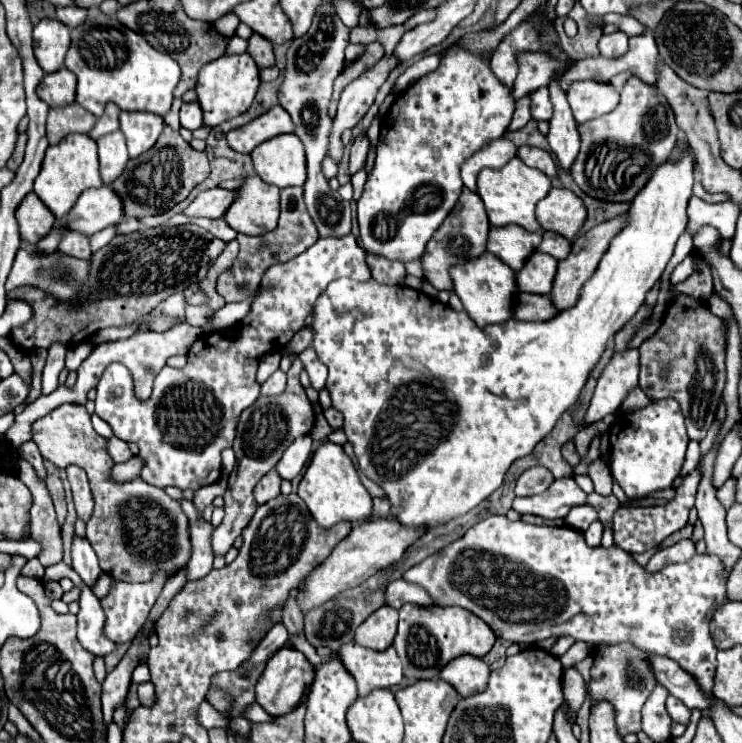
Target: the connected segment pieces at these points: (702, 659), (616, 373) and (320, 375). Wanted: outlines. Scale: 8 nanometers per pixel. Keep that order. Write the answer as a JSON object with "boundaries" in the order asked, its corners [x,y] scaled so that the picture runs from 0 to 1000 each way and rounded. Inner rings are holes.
{"boundaries":[[[[660,693],[633,709],[617,728],[550,766],[544,779],[571,790],[590,814],[617,814],[631,820],[655,836],[668,857],[690,865],[725,865],[741,855],[768,855],[776,863],[790,863],[798,868],[849,863],[876,879],[895,882],[916,892],[930,908],[938,911],[943,927],[960,938],[968,873],[962,871],[954,841],[962,820],[978,809],[973,769],[976,763],[970,752],[949,744],[935,747],[930,755],[900,760],[876,774],[849,750],[849,744],[830,734],[822,739],[792,736],[787,717],[771,709],[736,709],[706,701],[690,704],[679,693]]],[[[860,472],[827,475],[822,489],[814,494],[806,518],[801,524],[795,548],[787,561],[787,572],[803,569],[819,556],[833,553],[841,534],[860,521]]],[[[415,467],[415,470],[407,472],[402,480],[404,480],[404,486],[407,486],[407,491],[410,491],[410,497],[412,497],[415,507],[418,507],[418,518],[420,518],[426,526],[434,526],[434,521],[437,521],[437,515],[439,515],[439,494],[434,494],[434,489],[429,486],[423,470]]]]}

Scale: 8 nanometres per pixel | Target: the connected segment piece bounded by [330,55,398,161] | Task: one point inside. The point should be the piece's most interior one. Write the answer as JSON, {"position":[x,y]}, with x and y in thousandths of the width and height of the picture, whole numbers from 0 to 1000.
{"position":[480,133]}

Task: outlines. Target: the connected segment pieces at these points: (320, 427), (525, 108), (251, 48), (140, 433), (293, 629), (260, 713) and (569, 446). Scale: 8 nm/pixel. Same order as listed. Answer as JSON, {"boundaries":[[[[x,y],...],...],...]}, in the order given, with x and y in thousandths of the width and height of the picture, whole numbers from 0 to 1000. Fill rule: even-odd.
{"boundaries":[[[[429,556],[429,559],[426,559],[426,569],[423,569],[420,580],[418,580],[418,588],[420,588],[423,594],[437,594],[437,591],[439,591],[445,583],[447,583],[445,572],[439,569],[437,559],[434,559],[434,556]]],[[[706,128],[704,133],[695,136],[695,152],[693,152],[693,160],[687,166],[687,176],[704,174],[714,160],[717,160],[717,155],[714,155],[714,128]]],[[[340,47],[334,52],[334,71],[337,77],[345,82],[345,87],[350,93],[358,93],[358,90],[369,90],[369,71],[367,71],[367,58],[361,52],[356,52],[353,47]]],[[[474,314],[464,322],[429,322],[394,351],[364,359],[353,376],[356,392],[340,408],[332,429],[318,440],[318,454],[307,448],[272,451],[256,467],[251,494],[221,494],[213,502],[208,526],[197,540],[183,537],[178,505],[167,491],[151,489],[140,499],[129,521],[129,559],[151,575],[159,591],[186,599],[189,615],[197,618],[189,637],[197,650],[216,658],[232,653],[243,661],[264,661],[294,647],[296,610],[313,602],[323,556],[350,534],[350,518],[345,515],[350,483],[369,464],[388,462],[407,443],[423,405],[437,394],[442,381],[464,370],[480,378],[501,373],[493,357],[493,338],[480,327]]],[[[394,793],[388,798],[388,812],[383,817],[383,833],[380,833],[380,838],[391,849],[391,855],[399,855],[399,852],[410,855],[410,828],[407,828],[404,817],[399,817],[399,812],[394,812],[394,801],[399,801],[399,793]]],[[[342,946],[342,949],[340,949],[340,954],[334,957],[334,962],[332,962],[332,965],[334,965],[334,968],[337,968],[340,973],[356,973],[356,970],[369,970],[369,968],[367,968],[367,965],[364,965],[364,962],[361,962],[361,960],[358,960],[358,957],[356,957],[356,954],[353,954],[353,952],[348,949],[348,946]]],[[[765,594],[765,596],[757,602],[757,612],[760,612],[760,618],[763,618],[771,629],[776,629],[776,626],[782,623],[782,612],[779,612],[779,607],[776,607],[776,602],[774,602],[771,594]]]]}

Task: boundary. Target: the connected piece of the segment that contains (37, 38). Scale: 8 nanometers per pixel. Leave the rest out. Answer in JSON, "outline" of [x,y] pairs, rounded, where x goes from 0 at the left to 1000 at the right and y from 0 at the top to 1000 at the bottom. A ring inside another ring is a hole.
{"outline":[[[57,26],[43,44],[46,74],[62,98],[73,98],[86,87],[94,58],[94,39],[75,26]]]}

